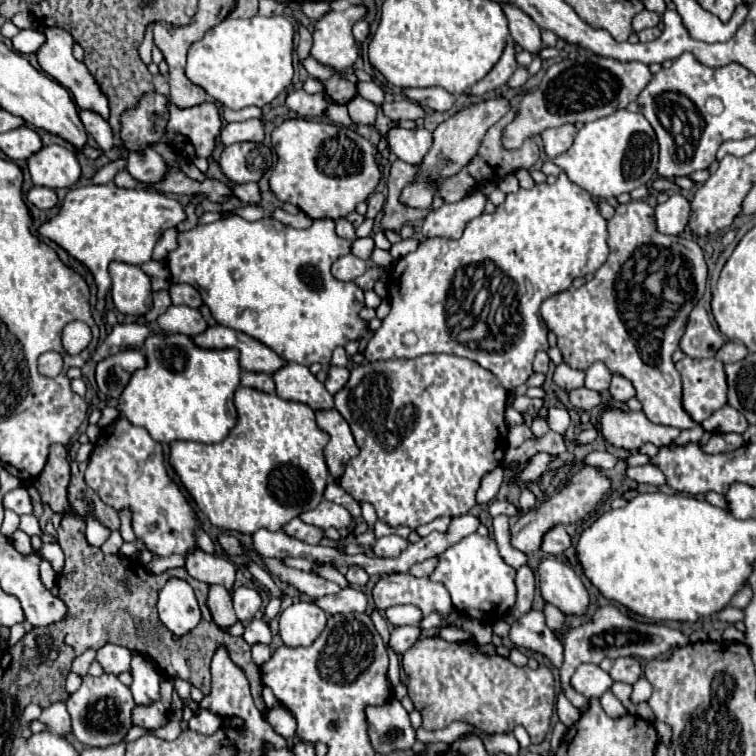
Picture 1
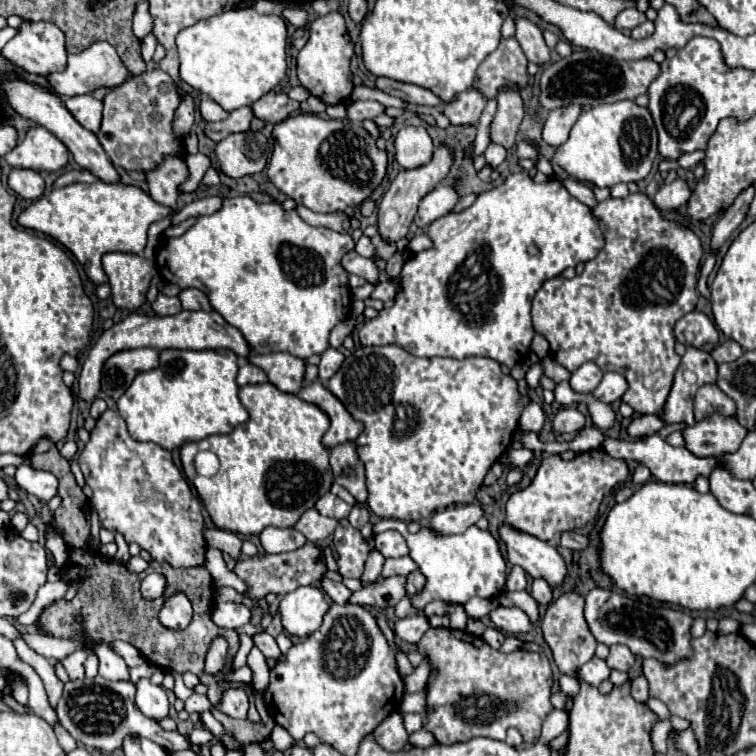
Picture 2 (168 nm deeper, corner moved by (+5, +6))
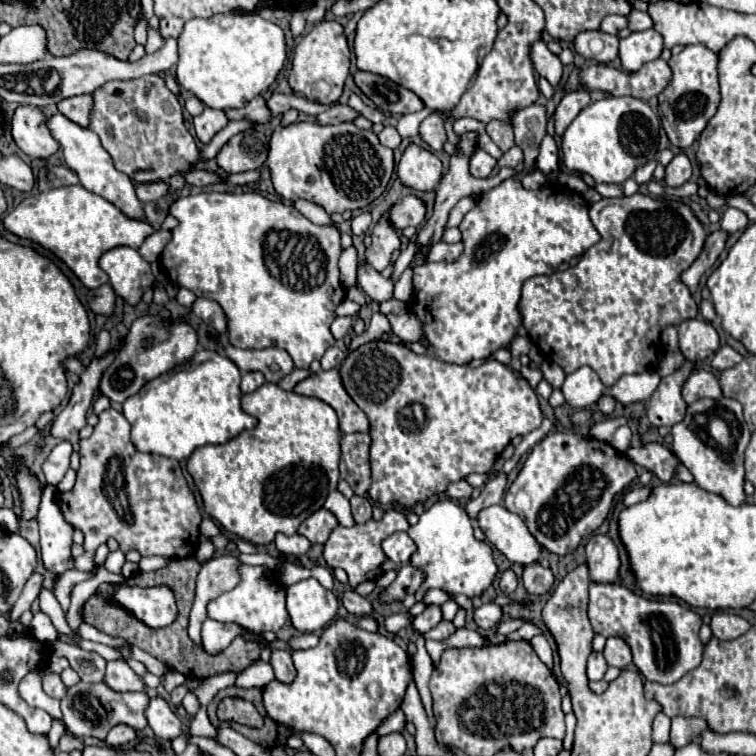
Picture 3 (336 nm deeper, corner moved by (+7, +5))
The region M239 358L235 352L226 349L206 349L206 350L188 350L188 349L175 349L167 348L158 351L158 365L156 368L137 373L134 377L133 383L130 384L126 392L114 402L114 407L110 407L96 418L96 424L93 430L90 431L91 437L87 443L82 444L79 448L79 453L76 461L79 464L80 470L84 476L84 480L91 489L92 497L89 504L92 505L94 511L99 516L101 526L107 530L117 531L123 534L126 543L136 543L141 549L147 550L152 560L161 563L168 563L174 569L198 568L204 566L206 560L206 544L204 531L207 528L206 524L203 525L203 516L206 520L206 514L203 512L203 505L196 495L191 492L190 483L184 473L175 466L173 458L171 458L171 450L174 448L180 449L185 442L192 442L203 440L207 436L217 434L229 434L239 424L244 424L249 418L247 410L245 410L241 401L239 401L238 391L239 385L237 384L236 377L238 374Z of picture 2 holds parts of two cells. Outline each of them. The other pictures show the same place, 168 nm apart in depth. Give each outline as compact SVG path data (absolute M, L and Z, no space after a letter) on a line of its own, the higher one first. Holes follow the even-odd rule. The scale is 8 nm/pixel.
M161 349L158 351L157 367L137 373L126 392L114 402L114 407L125 420L134 440L155 442L169 451L180 449L185 442L203 440L211 435L229 434L249 418L238 397L240 386L236 377L239 362L237 354L226 349Z
M115 407L106 409L96 420L89 441L79 448L76 461L91 489L93 496L89 504L99 516L101 526L123 534L126 543L136 543L141 549L147 550L152 560L168 563L174 569L204 566L208 547L204 537L207 526L203 525L203 516L206 520L206 514L200 499L191 492L184 473L173 463L171 452L155 442L134 440Z

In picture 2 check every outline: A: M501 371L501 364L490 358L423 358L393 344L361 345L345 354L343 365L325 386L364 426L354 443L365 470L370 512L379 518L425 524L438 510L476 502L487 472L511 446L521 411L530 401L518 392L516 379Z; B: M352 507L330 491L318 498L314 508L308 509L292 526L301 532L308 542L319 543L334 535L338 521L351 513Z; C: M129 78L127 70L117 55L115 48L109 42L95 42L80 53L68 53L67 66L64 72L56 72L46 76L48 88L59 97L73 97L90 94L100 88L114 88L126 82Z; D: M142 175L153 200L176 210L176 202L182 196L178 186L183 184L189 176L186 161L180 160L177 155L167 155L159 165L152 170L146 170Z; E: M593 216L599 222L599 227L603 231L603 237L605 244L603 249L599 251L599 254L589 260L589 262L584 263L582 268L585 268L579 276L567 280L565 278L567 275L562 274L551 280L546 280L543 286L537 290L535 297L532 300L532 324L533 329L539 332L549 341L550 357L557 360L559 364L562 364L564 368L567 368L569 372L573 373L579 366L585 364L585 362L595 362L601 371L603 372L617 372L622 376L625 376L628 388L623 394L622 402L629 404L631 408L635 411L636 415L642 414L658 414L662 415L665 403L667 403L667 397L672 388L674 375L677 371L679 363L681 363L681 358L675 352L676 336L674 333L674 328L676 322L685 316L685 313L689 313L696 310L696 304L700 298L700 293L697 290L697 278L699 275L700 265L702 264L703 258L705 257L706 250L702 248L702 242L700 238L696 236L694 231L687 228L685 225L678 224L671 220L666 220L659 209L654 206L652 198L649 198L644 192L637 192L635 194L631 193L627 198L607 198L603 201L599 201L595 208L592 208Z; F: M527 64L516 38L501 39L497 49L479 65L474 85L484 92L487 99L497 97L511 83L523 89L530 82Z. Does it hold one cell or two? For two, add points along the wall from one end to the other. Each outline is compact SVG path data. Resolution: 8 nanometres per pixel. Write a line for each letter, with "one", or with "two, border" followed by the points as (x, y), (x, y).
A: one
B: two, border (313, 508), (322, 515), (334, 517), (338, 520)
C: one
D: one
E: one
F: one

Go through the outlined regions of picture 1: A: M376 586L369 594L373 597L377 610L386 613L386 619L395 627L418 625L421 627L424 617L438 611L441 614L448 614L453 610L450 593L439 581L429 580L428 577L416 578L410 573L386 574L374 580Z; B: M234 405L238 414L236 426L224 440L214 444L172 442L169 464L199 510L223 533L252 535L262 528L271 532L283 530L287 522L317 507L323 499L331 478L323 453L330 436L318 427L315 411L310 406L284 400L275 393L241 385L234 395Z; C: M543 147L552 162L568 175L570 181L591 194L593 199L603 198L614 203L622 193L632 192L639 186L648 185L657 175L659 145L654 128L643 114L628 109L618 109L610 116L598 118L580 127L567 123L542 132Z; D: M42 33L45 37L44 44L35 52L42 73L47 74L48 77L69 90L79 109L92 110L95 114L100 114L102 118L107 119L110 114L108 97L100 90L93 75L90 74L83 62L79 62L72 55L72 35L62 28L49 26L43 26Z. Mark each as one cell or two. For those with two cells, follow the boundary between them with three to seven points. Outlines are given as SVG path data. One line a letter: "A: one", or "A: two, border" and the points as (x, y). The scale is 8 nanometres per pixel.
A: two, border (385, 610), (388, 606), (409, 603), (415, 605), (425, 615)
B: one
C: two, border (578, 127), (569, 147), (552, 159)
D: one

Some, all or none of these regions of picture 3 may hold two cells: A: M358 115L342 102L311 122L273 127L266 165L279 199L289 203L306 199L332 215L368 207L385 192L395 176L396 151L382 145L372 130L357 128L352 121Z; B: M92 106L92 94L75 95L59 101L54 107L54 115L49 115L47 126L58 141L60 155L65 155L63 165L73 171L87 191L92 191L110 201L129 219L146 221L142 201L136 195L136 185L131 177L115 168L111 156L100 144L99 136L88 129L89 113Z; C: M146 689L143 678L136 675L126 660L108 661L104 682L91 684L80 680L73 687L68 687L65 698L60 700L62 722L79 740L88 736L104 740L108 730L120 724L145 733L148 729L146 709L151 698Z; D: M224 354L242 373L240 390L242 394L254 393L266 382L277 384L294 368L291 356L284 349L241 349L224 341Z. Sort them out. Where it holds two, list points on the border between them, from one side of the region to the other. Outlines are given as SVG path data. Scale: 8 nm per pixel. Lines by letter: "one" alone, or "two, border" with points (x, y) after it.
A: two, border (313, 121), (318, 124), (351, 122)
B: two, border (55, 111), (71, 120), (87, 128)
C: two, border (104, 682), (119, 692), (145, 690)
D: two, border (242, 374), (256, 370), (263, 375), (266, 381)

